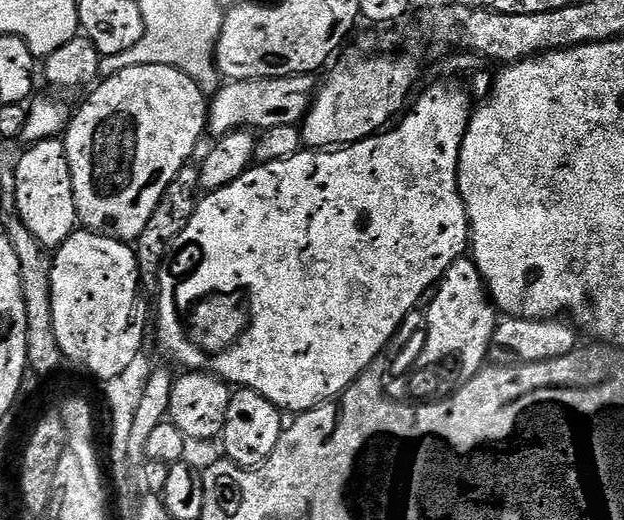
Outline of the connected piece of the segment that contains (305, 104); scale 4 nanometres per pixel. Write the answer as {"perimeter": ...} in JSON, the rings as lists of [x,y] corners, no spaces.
{"perimeter":[[[288,75],[287,77],[271,77],[270,79],[238,79],[236,81],[226,82],[225,88],[218,93],[217,96],[212,96],[211,102],[207,107],[207,131],[211,136],[222,137],[227,134],[231,134],[233,131],[243,131],[246,129],[264,129],[267,127],[278,127],[279,125],[287,125],[288,127],[297,127],[298,124],[304,120],[305,114],[309,111],[309,106],[313,103],[313,96],[315,94],[315,81],[313,75]]]}

